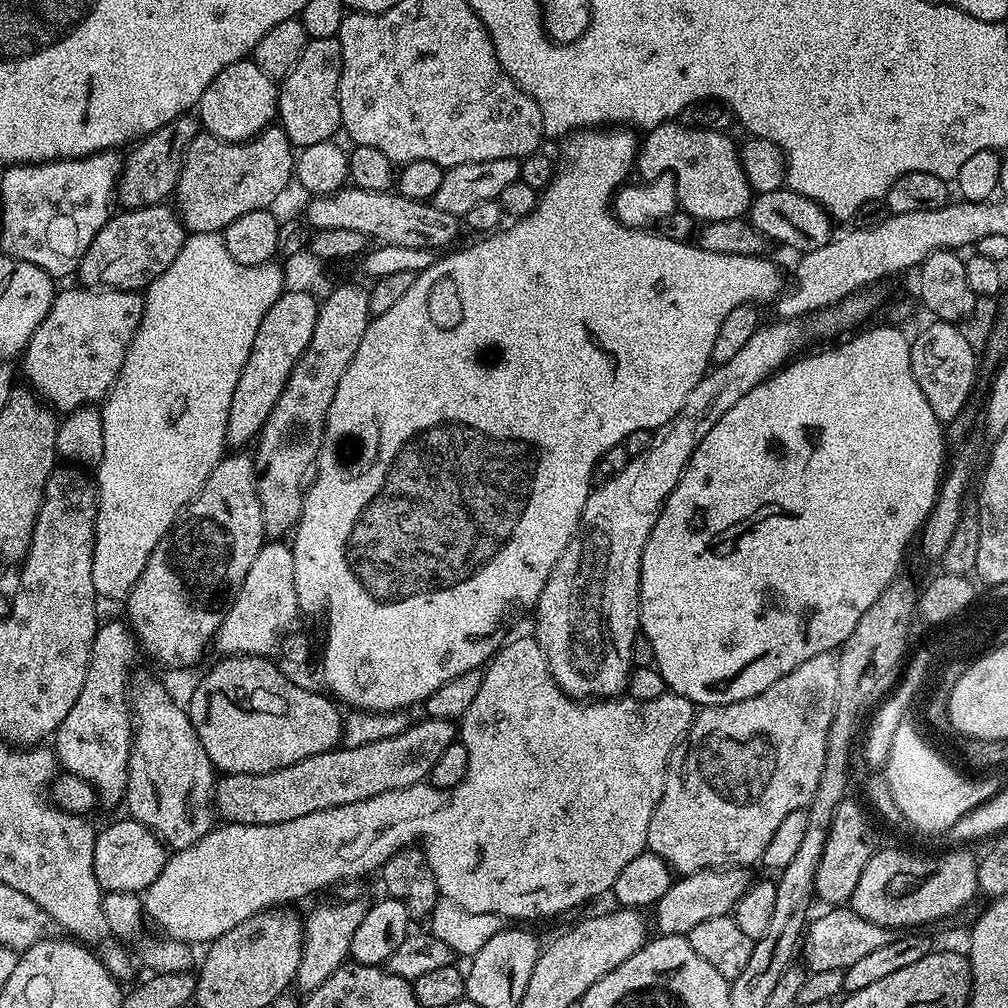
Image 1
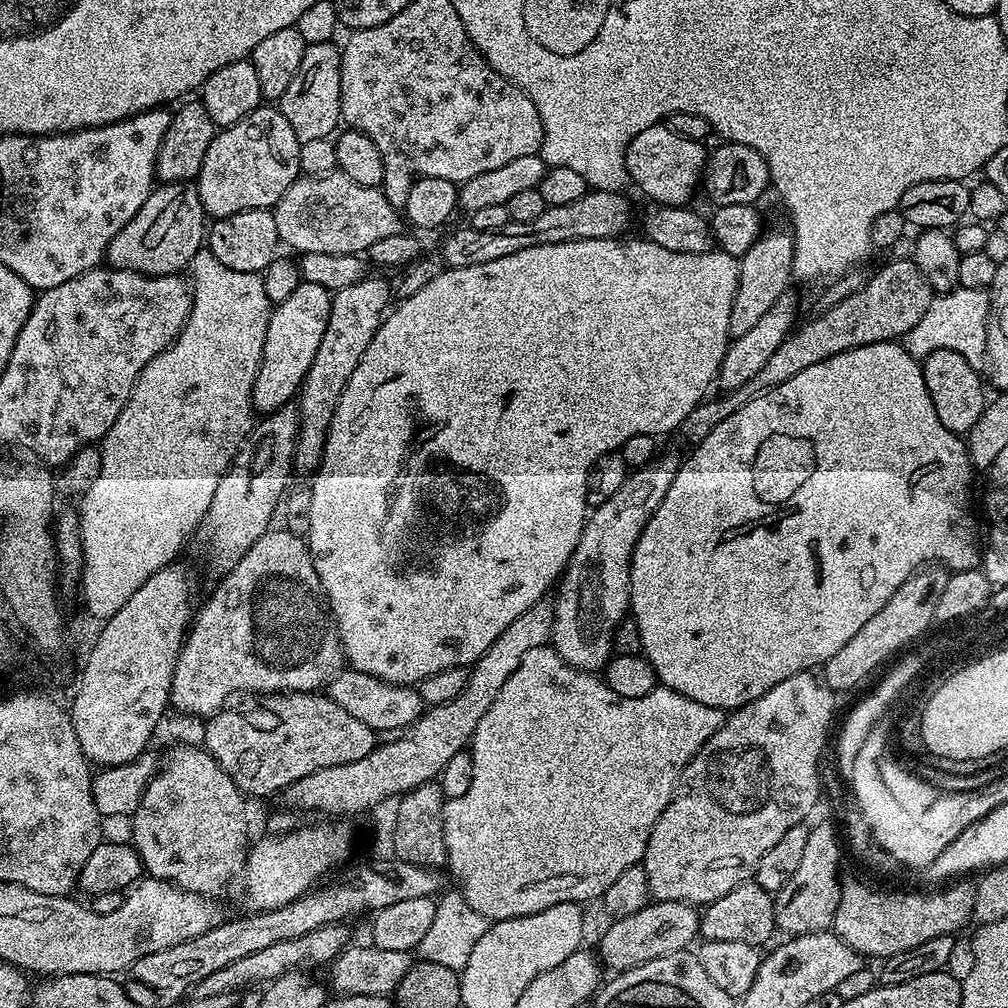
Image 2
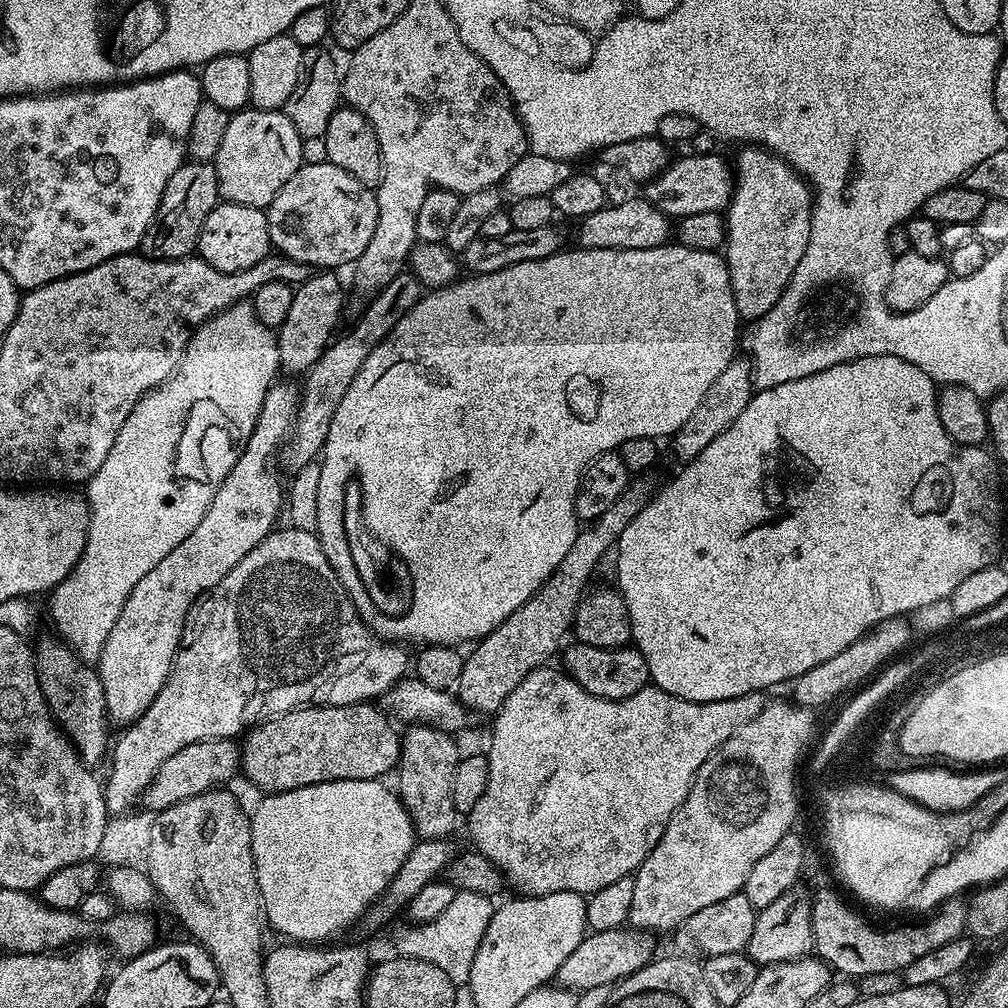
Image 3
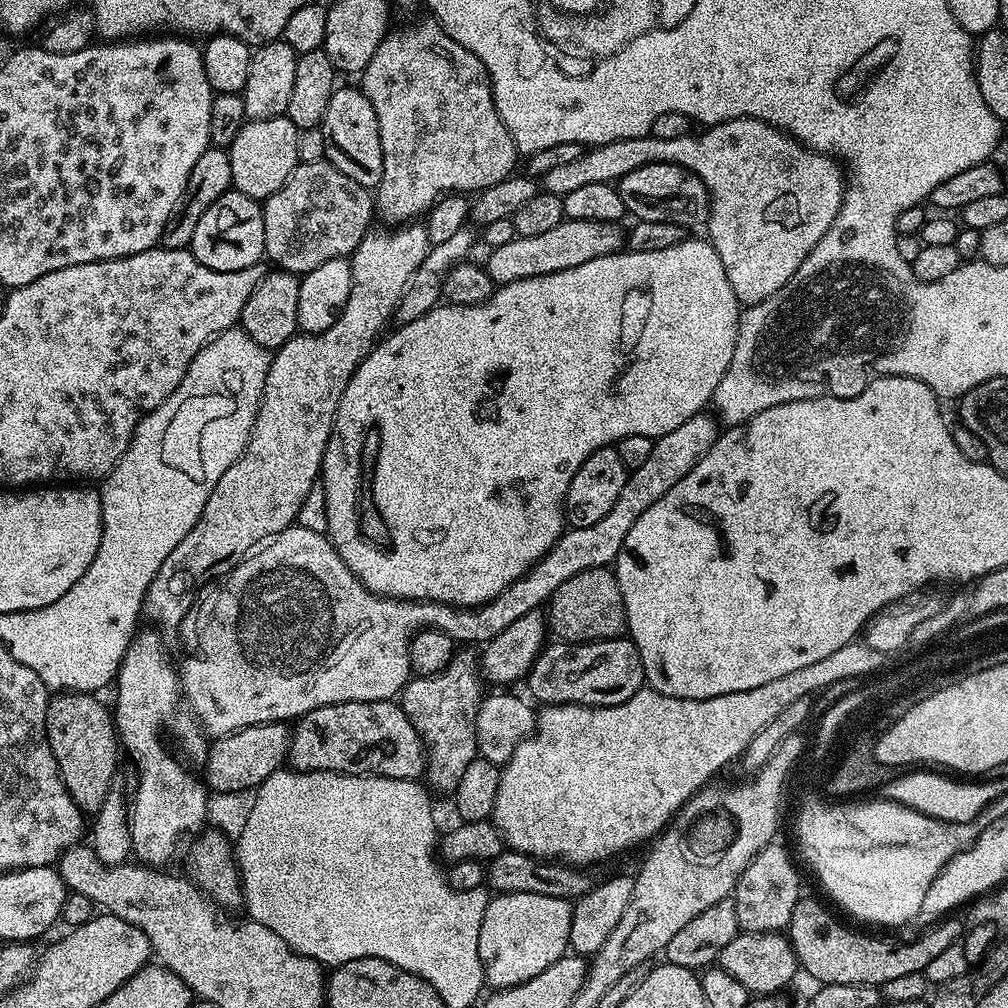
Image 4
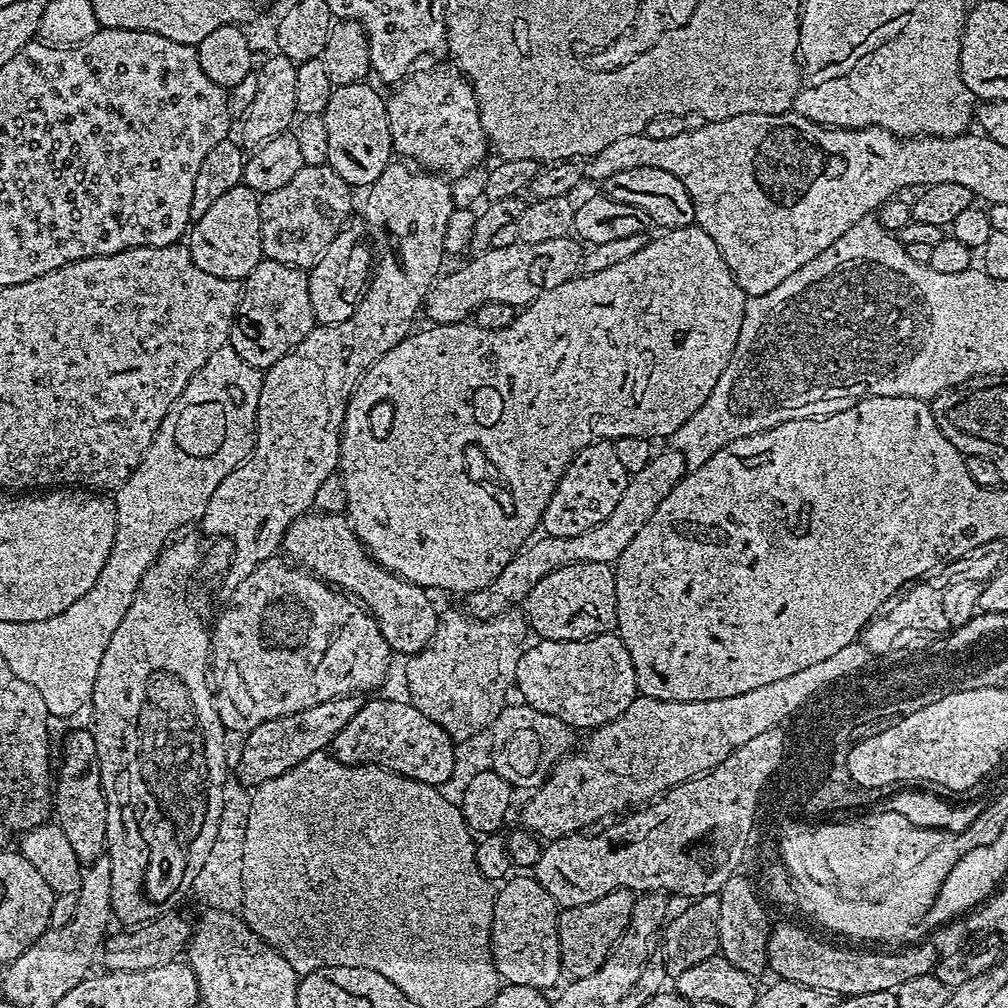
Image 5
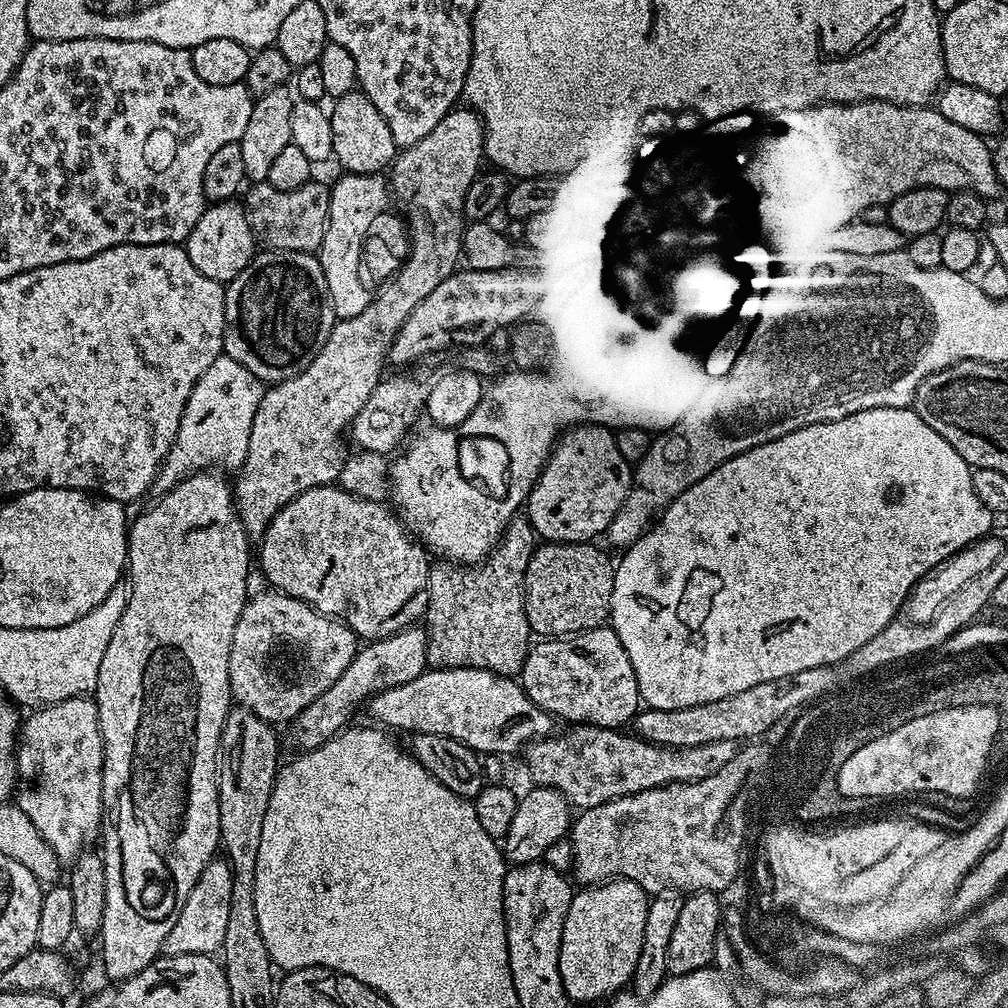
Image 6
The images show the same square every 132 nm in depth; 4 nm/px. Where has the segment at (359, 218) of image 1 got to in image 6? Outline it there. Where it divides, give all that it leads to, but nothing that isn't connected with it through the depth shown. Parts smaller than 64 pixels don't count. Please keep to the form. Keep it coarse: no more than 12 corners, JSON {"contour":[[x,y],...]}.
{"contour":[[309,182],[243,193],[257,241],[277,252],[319,253],[330,188]]}

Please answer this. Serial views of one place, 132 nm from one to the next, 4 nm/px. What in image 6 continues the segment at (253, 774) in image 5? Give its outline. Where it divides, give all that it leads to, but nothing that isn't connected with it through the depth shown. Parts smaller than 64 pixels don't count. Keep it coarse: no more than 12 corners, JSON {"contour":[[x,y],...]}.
{"contour":[[413,626],[365,643],[291,721],[301,749],[349,727],[372,697],[429,667]]}

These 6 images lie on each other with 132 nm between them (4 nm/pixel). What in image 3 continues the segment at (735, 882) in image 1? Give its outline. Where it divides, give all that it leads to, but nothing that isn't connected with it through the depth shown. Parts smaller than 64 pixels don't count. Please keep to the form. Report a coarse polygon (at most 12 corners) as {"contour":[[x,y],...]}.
{"contour":[[589,931],[558,966],[577,994],[651,965],[653,933]]}

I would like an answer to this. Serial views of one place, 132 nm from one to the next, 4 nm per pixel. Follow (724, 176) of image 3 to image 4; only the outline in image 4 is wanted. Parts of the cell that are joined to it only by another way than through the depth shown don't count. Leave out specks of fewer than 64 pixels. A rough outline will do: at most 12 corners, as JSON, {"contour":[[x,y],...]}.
{"contour":[[643,164],[618,182],[637,221],[692,226],[708,191],[677,164]]}

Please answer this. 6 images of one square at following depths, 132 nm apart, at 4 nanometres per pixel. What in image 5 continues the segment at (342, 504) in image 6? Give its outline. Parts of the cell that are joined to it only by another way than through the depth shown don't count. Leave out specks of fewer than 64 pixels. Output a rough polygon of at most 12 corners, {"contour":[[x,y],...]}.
{"contour":[[305,512],[282,548],[359,600],[393,653],[418,654],[440,617],[387,572],[347,515]]}

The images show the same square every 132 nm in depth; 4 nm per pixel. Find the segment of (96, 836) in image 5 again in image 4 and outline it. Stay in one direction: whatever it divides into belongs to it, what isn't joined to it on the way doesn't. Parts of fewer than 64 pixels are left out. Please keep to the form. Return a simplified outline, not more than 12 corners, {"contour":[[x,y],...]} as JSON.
{"contour":[[49,699],[46,734],[70,798],[99,812],[116,776],[113,713]]}

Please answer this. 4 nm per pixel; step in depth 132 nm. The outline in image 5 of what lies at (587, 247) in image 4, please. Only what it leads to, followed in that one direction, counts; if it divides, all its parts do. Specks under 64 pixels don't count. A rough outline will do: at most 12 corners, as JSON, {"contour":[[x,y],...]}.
{"contour":[[572,236],[477,252],[426,301],[432,324],[526,306],[581,271]]}

